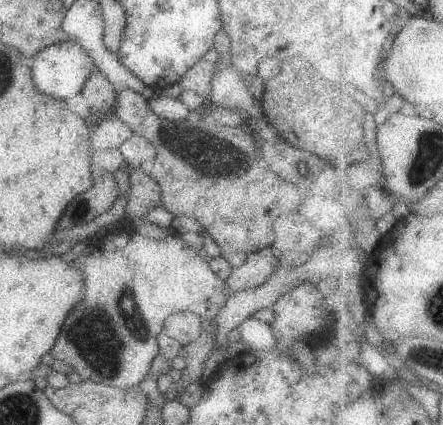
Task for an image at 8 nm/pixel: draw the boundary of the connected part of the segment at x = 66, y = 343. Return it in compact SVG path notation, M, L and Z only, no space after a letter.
M120 232L119 236L112 236L110 240L104 238L94 244L96 248L86 256L79 256L75 265L83 272L84 298L66 315L48 352L50 356L70 366L82 381L127 389L144 380L152 359L159 352L157 336L163 332L167 316L189 310L205 323L210 323L232 294L226 283L210 270L207 259L186 241L183 243L184 246L166 246L166 242L154 238Z

